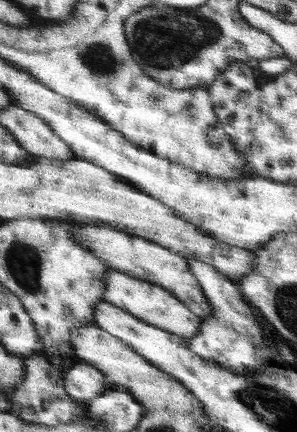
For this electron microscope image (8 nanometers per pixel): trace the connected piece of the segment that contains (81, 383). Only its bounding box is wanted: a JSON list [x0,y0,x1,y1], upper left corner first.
[64,362,109,401]

